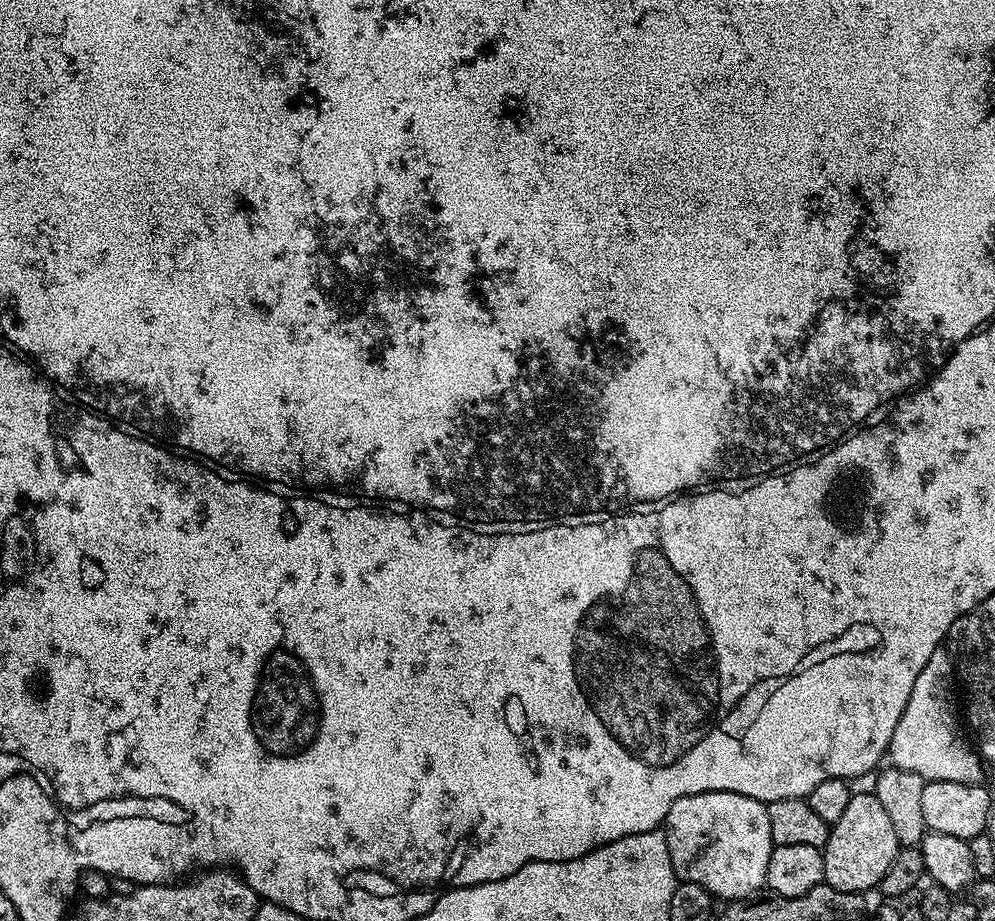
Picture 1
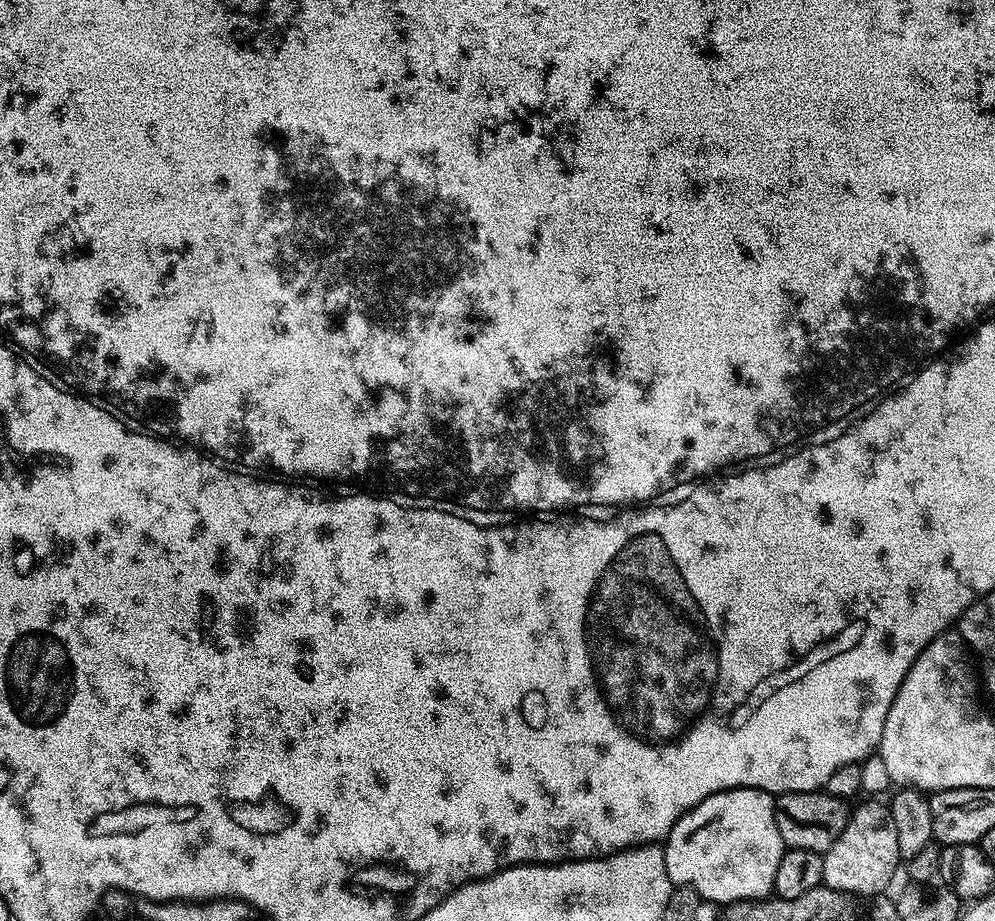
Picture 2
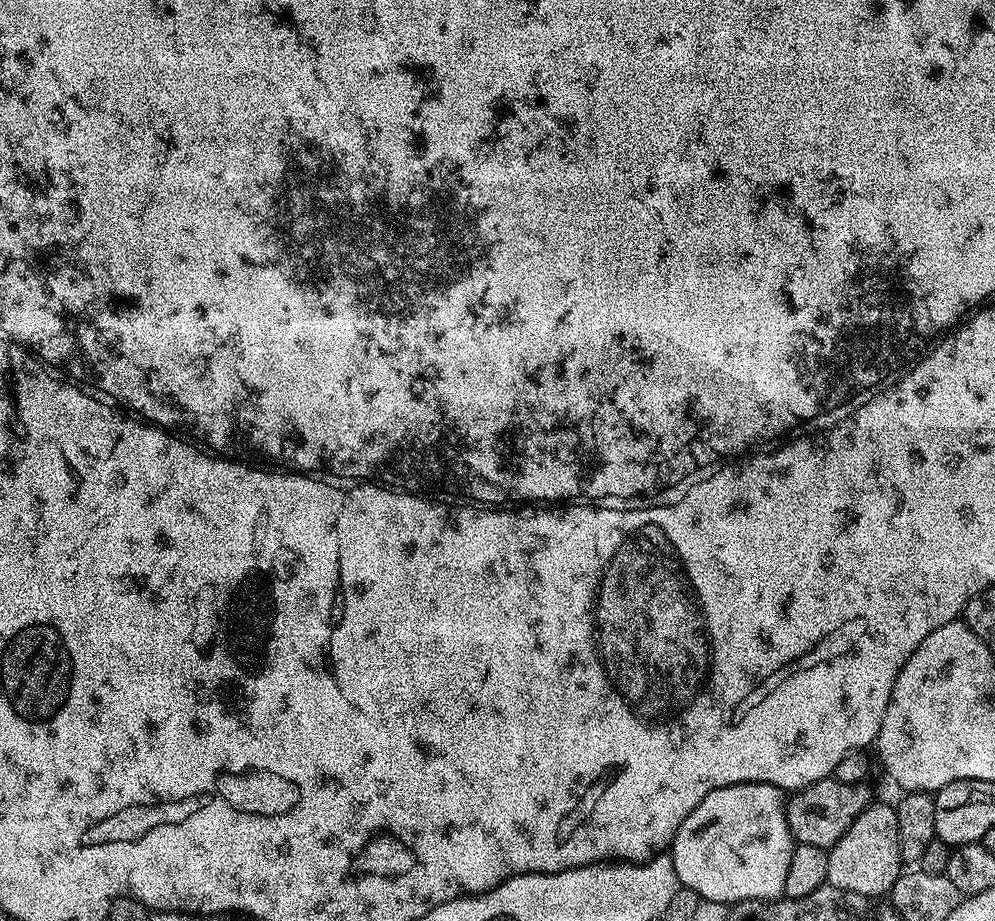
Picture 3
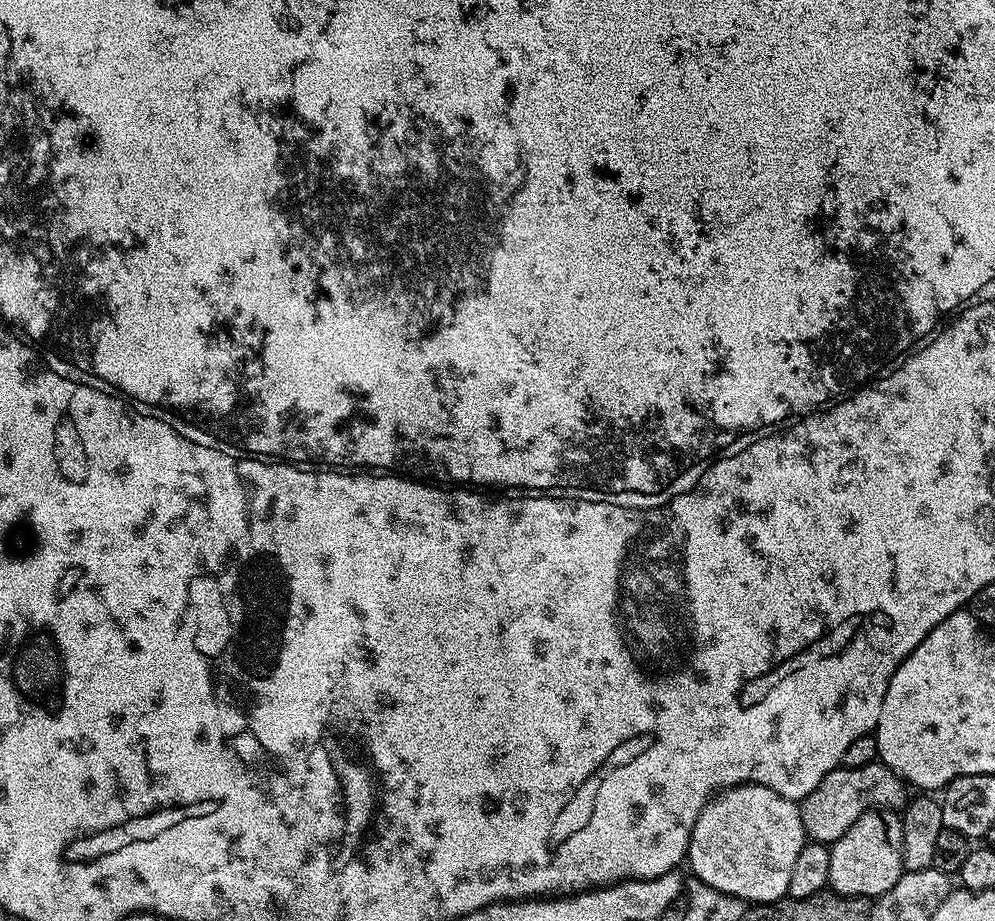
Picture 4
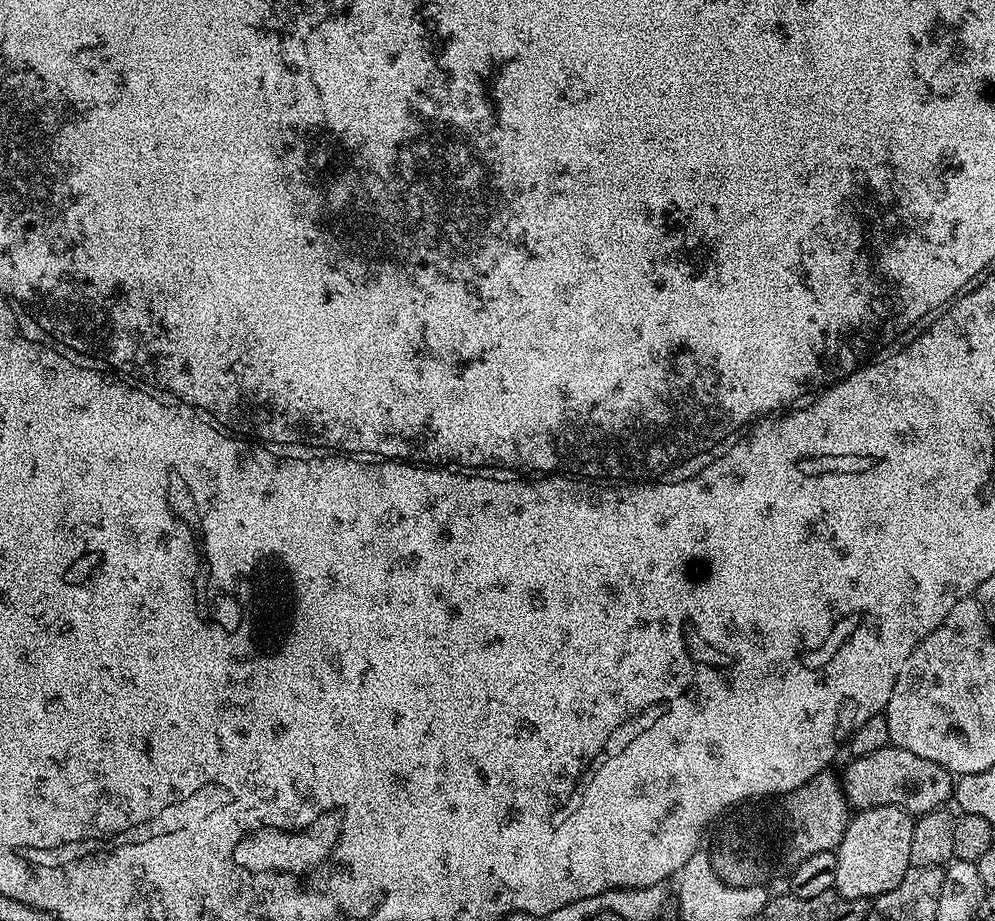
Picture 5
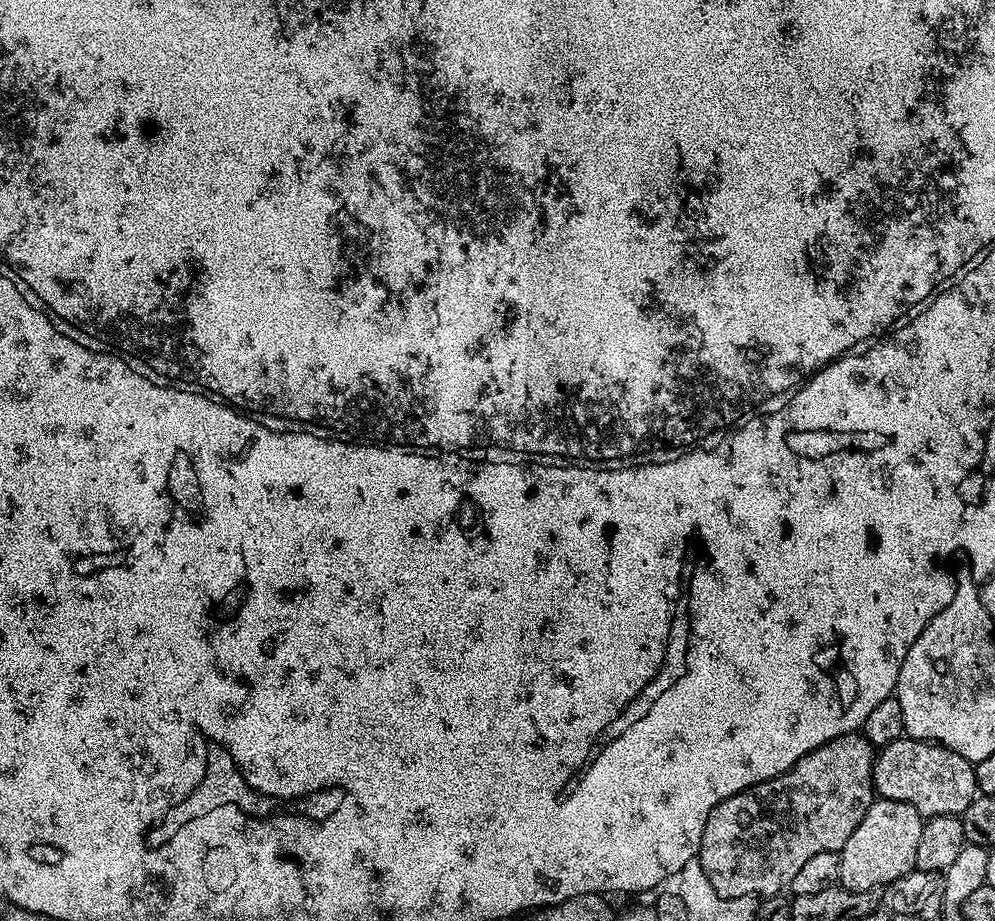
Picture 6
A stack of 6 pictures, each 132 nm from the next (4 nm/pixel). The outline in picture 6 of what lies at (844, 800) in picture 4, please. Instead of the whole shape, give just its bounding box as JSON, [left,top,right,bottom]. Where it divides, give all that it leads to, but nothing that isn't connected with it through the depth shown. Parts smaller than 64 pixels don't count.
[872,738,978,818]

